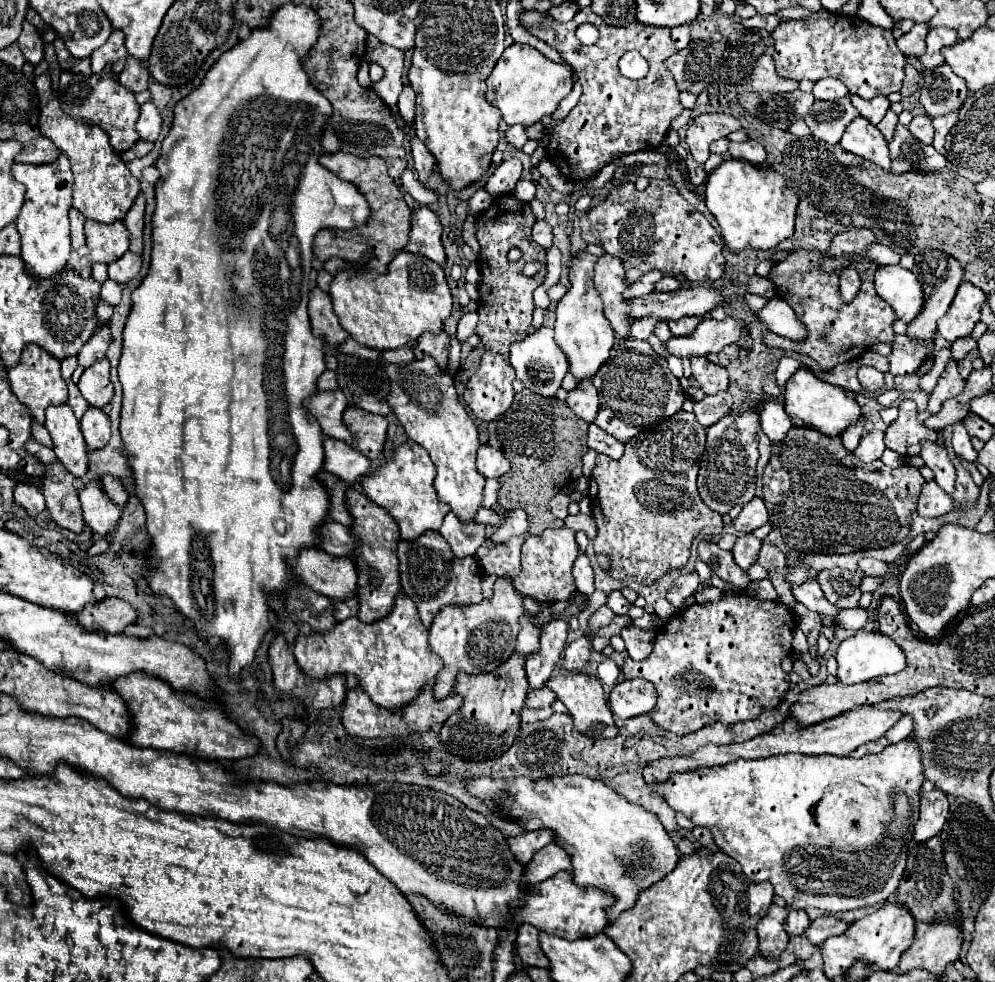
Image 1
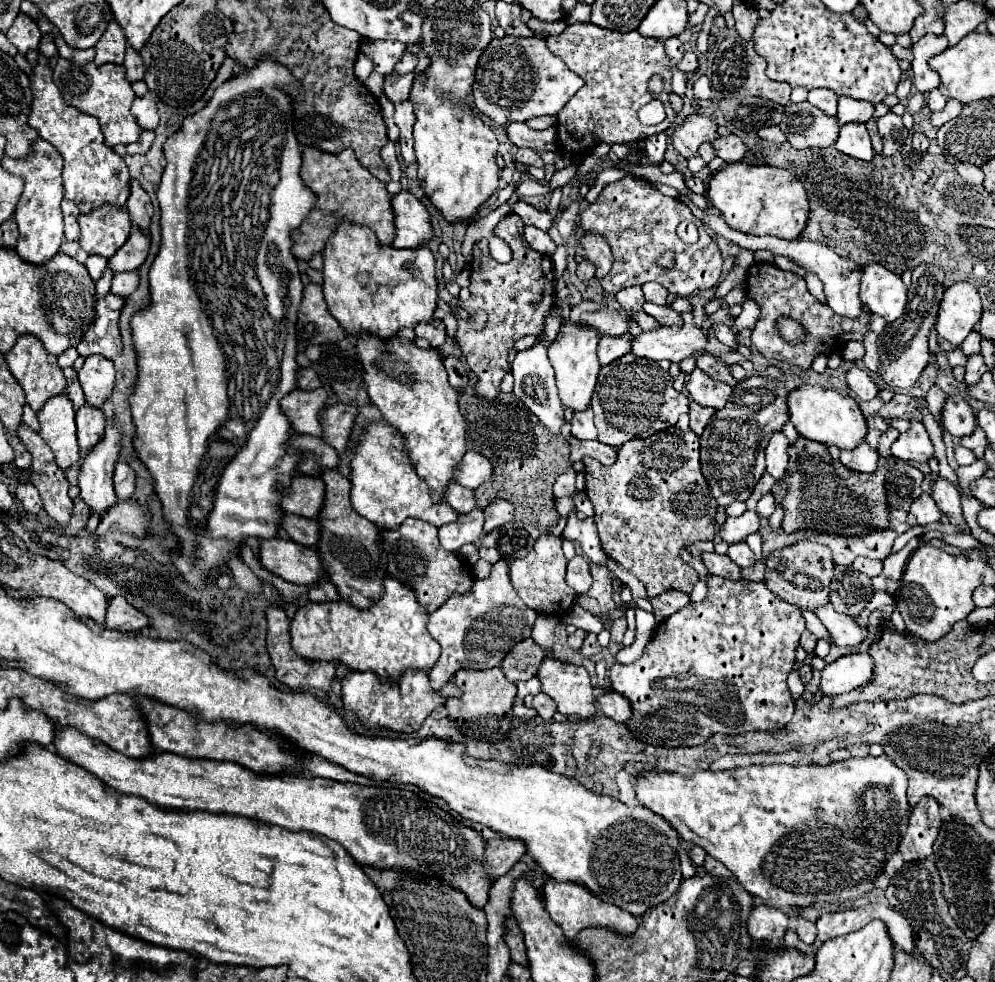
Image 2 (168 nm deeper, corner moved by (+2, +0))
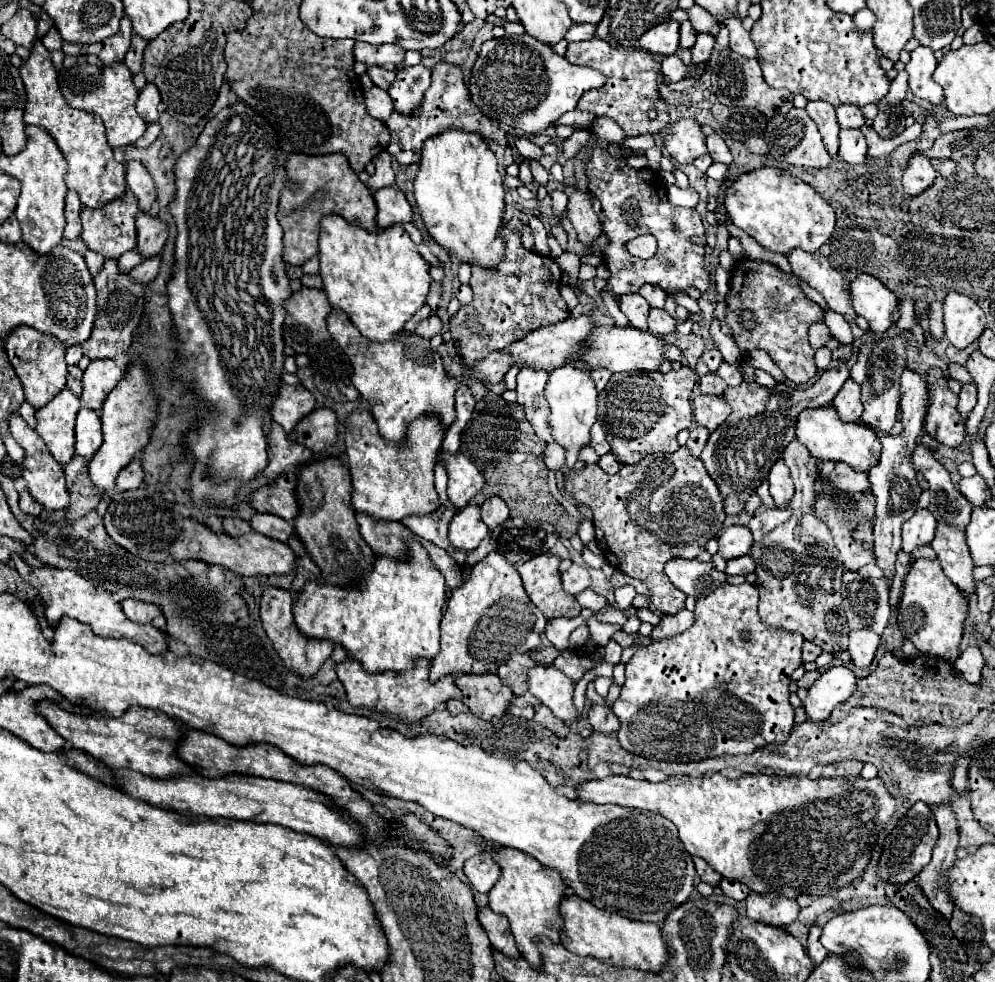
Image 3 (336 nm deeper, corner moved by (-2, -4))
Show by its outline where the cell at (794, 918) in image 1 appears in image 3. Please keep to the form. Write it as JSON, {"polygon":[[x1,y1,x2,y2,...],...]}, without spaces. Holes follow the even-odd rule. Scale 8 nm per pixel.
{"polygon":[[812,926,810,928,810,936,808,936,808,954,812,956,812,960,816,964,820,964,826,956,828,956,828,950,820,944,820,928,818,926]]}

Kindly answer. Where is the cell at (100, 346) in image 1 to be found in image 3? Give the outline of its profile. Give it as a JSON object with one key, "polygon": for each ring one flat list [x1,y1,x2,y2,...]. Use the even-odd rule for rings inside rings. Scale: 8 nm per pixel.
{"polygon":[[116,260,104,262,102,272,94,278,94,286,98,292,98,314,94,320,92,336,82,344,84,356,96,360,96,358,116,358,120,354,128,354,132,344,132,334,142,318,146,288,142,284,132,282,128,274,122,274,116,268]]}

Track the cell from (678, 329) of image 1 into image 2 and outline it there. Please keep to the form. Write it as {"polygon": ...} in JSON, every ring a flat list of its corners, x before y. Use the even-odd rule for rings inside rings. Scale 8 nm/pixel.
{"polygon":[[646,302,644,304,644,312,650,314,658,324,664,324,664,326,674,326,674,324,682,326,684,324,682,316,678,312,674,312,672,308,668,308,668,306,658,306,658,304]]}

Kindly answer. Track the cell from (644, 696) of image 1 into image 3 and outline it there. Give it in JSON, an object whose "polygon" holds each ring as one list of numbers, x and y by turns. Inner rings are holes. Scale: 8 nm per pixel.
{"polygon":[[594,704,590,708,590,724,594,728,594,732,604,732,604,734,616,734,620,728,620,722,616,718,616,714,612,712,610,706,600,706]]}

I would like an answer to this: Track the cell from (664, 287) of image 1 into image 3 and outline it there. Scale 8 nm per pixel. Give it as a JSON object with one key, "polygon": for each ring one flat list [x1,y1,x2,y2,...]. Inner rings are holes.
{"polygon":[[644,284,642,288,640,288,640,294,646,298,646,302,650,304,650,306,654,306,654,308,664,308,664,304,666,304,666,298,668,298,668,294,660,288,660,286,652,286,652,284]]}

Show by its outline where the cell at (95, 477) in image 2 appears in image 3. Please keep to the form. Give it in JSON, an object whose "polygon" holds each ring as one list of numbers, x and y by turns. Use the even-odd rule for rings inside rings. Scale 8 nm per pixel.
{"polygon":[[136,362,128,368,128,374,124,376,124,380,118,382,118,386,108,394,102,406,104,444,98,448,98,452,92,456,88,464,90,480,102,494,108,494,108,496,114,494,118,472,148,444,154,418,156,418,156,400,146,382,142,362]]}

